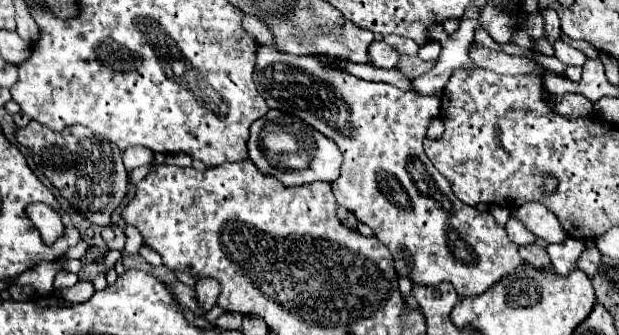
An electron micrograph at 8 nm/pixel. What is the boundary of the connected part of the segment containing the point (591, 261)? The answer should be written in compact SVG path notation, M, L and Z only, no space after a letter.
M587 247L587 249L581 253L579 261L577 261L577 267L579 267L581 271L585 271L591 278L598 273L600 265L601 251L599 251L597 247Z

